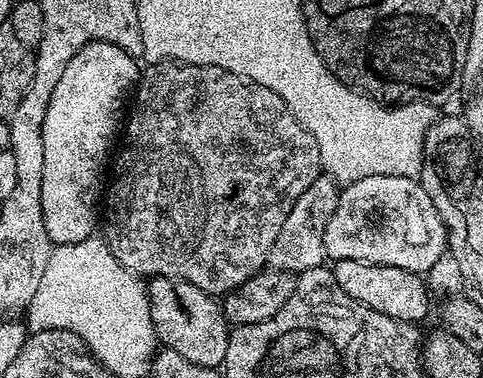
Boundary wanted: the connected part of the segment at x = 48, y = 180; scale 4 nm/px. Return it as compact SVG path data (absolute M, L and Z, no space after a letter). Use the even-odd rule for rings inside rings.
M92 41L77 52L75 59L71 59L71 63L67 63L67 68L63 71L59 84L55 86L55 91L51 93L51 103L47 103L47 119L43 119L43 183L41 184L41 202L43 203L43 223L47 227L49 240L53 242L54 246L79 243L83 239L94 236L96 229L93 228L96 225L98 228L99 210L103 201L103 181L101 185L101 176L104 173L106 176L107 166L111 161L109 141L115 140L114 142L116 142L118 140L119 130L122 128L123 118L127 113L127 102L130 100L131 94L134 92L139 80L137 64L139 64L138 58L127 55L127 51L123 51L123 47L119 47L115 43L107 43L106 41Z

